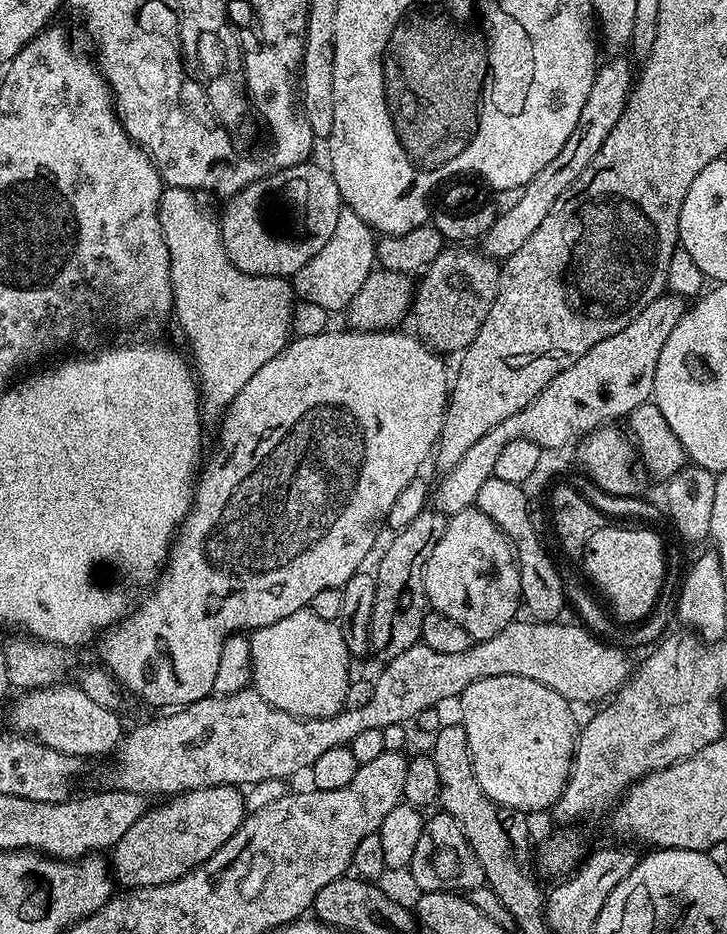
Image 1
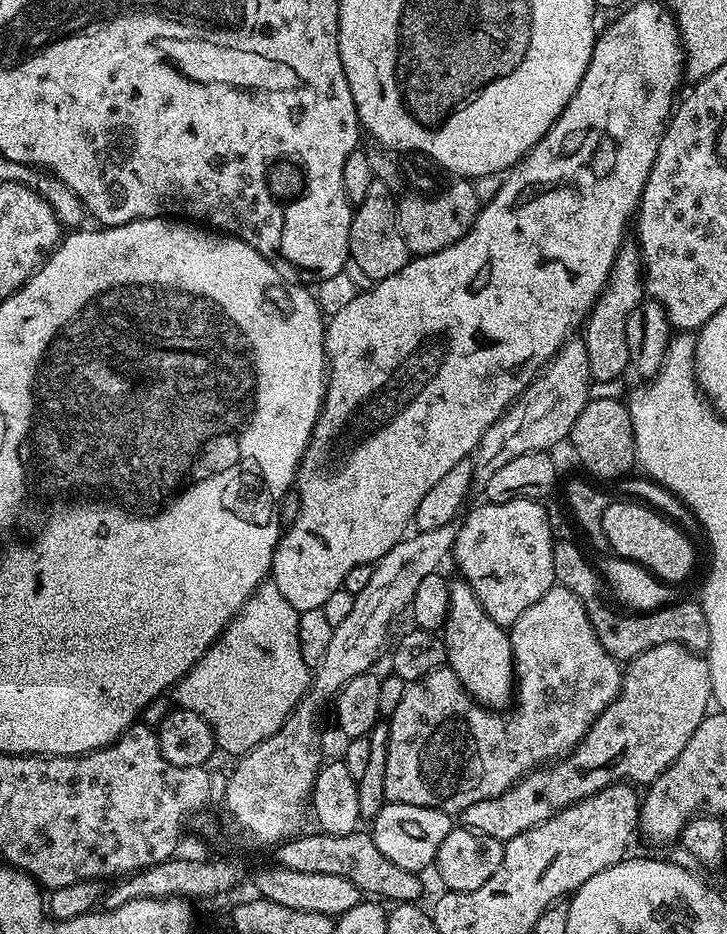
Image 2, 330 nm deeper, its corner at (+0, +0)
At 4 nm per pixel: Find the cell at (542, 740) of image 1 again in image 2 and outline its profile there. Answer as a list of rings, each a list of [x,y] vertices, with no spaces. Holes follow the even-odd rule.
[[[456,578],[448,585],[448,617],[442,629],[447,667],[462,682],[469,696],[489,710],[504,710],[513,703],[516,670],[512,657],[509,629],[498,626],[478,602],[474,590],[464,579]]]

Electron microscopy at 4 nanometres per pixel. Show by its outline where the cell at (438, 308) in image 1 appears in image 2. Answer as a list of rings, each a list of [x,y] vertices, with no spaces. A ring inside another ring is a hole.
[[[456,178],[453,181],[449,188],[441,187],[435,194],[411,194],[399,201],[396,221],[400,224],[400,233],[413,257],[429,256],[446,250],[446,246],[458,242],[471,230],[481,210],[482,201],[467,179]]]

